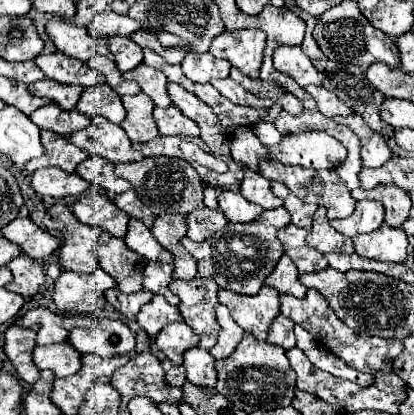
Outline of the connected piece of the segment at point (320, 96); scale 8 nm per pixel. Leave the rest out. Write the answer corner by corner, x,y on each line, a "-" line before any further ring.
308,86
306,90
316,100
318,110
322,110
326,116
332,118
332,116
350,116
352,114
352,110
334,92
330,92
326,88
318,88
318,86

